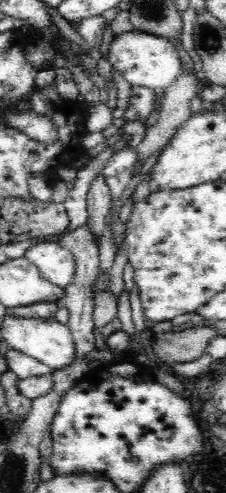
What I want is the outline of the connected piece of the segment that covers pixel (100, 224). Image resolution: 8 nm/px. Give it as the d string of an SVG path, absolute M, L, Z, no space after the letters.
M101 172L89 185L87 193L87 212L89 213L89 218L85 222L85 225L89 225L91 233L97 237L97 240L95 240L97 247L99 247L102 238L105 228L105 216L108 215L111 203L111 191L109 191L109 187L105 183L105 175Z

